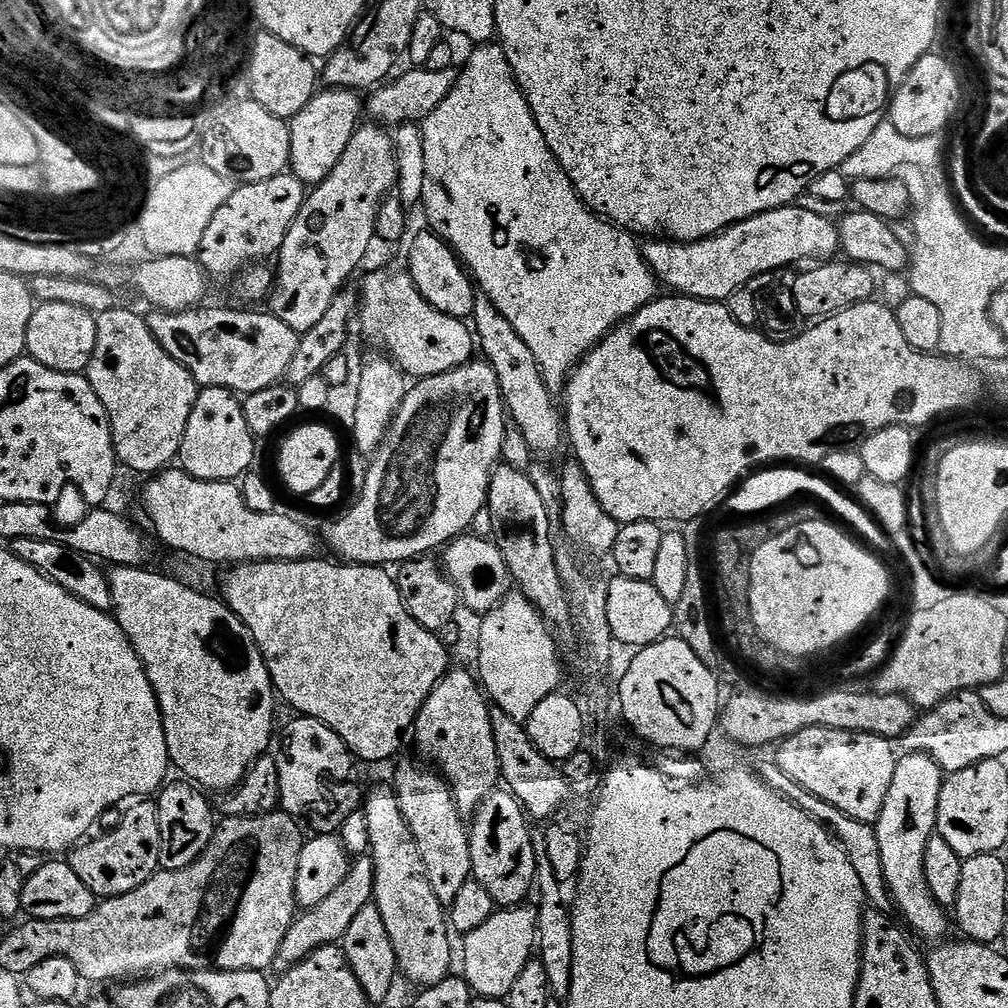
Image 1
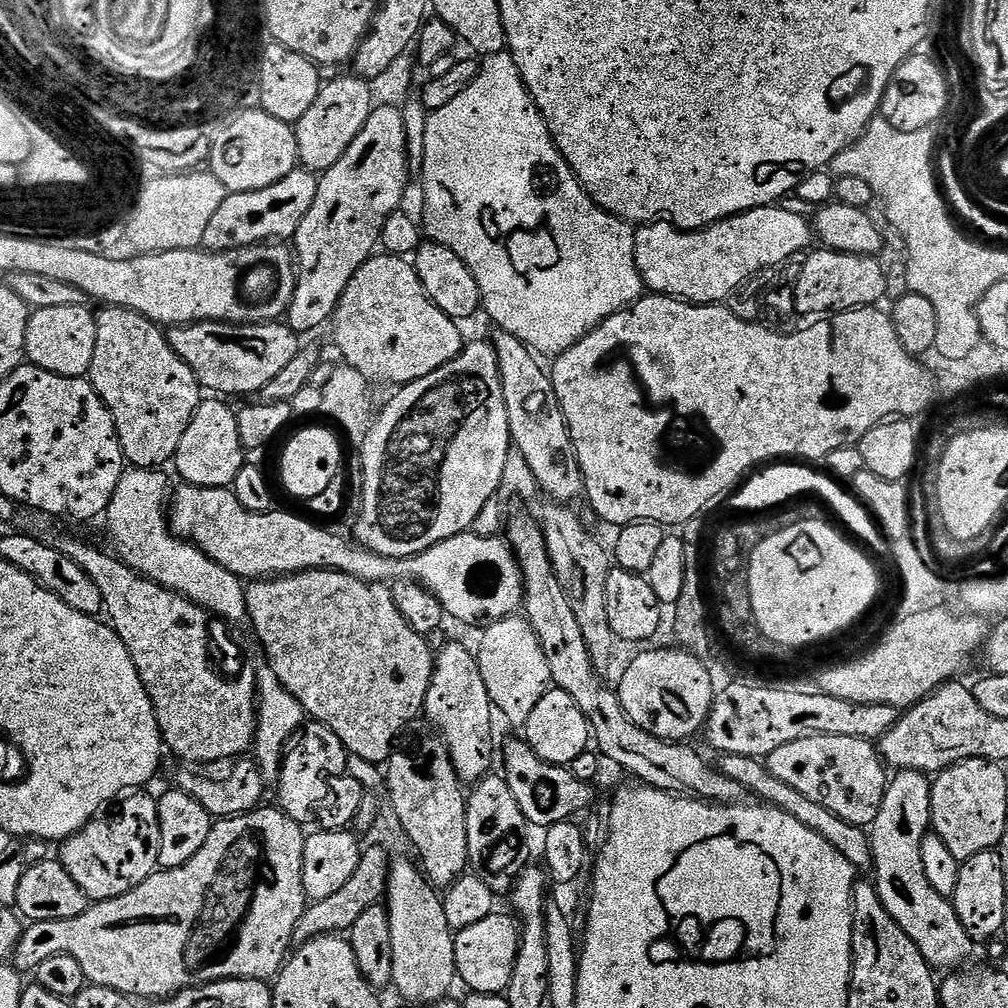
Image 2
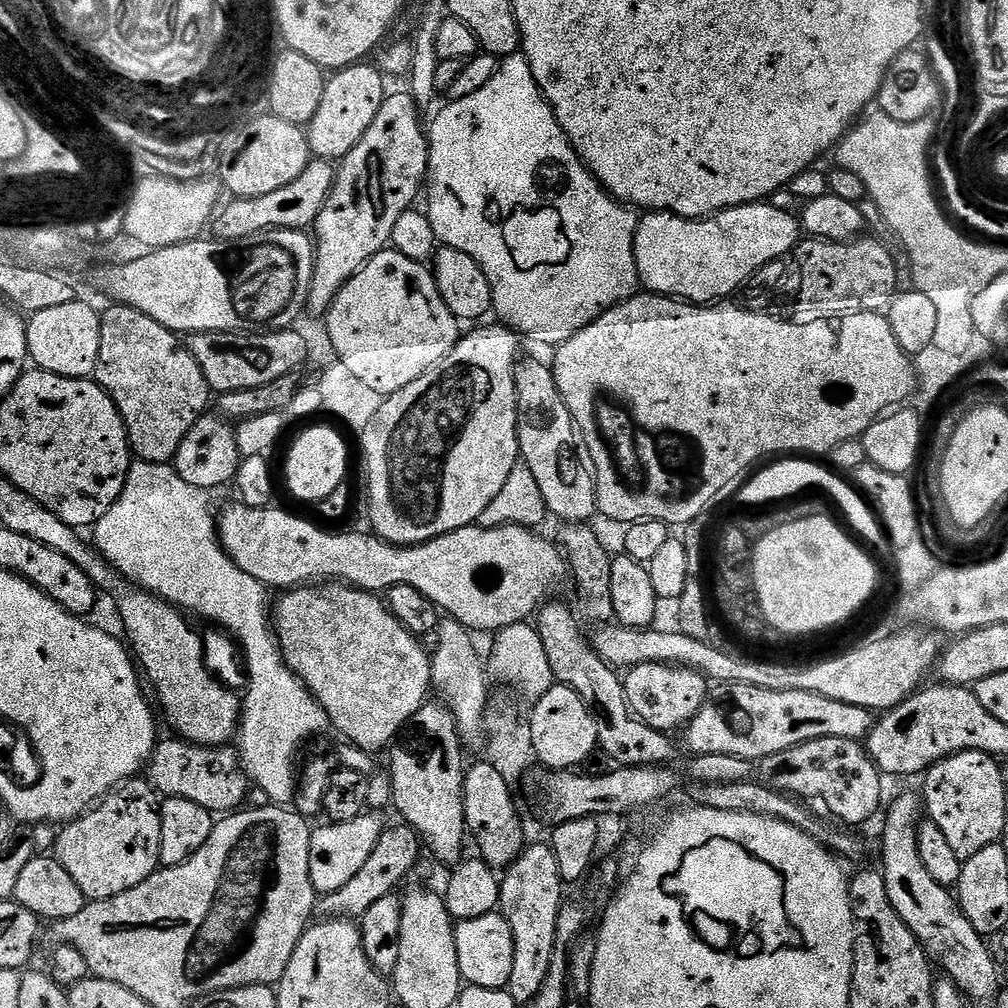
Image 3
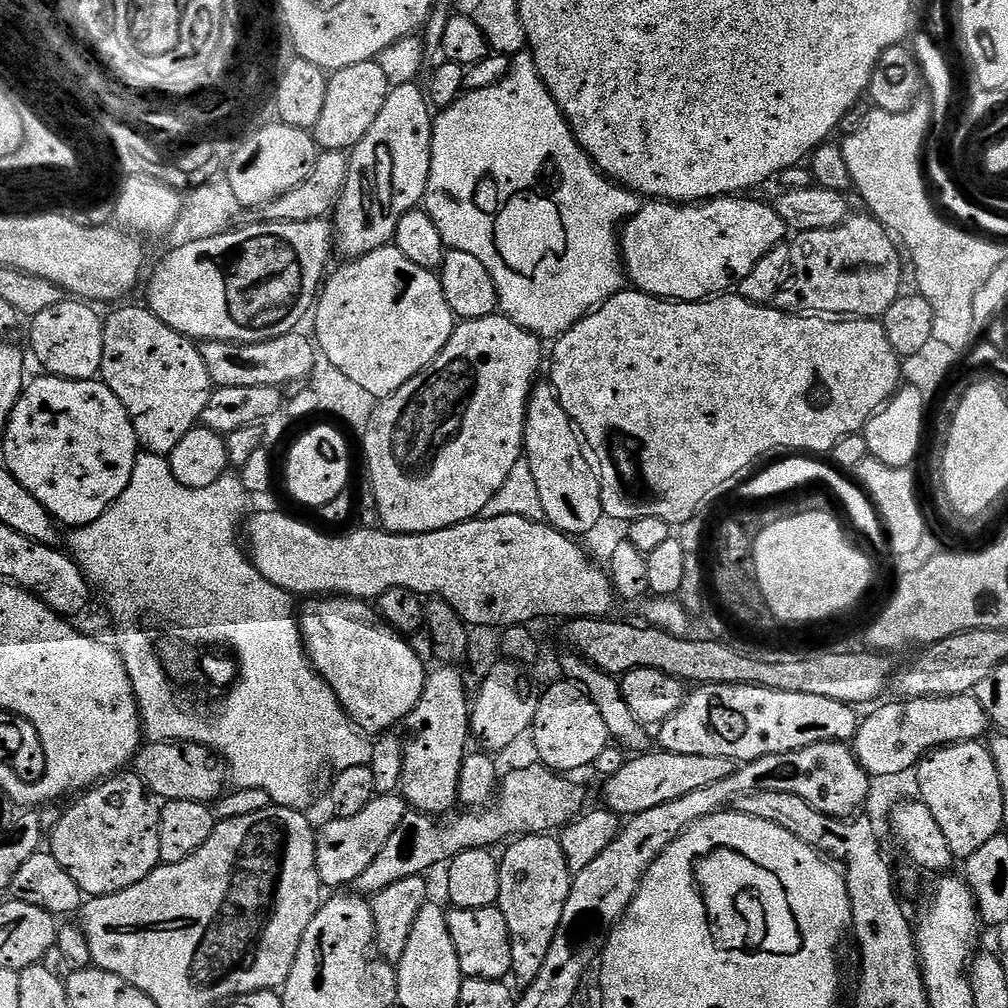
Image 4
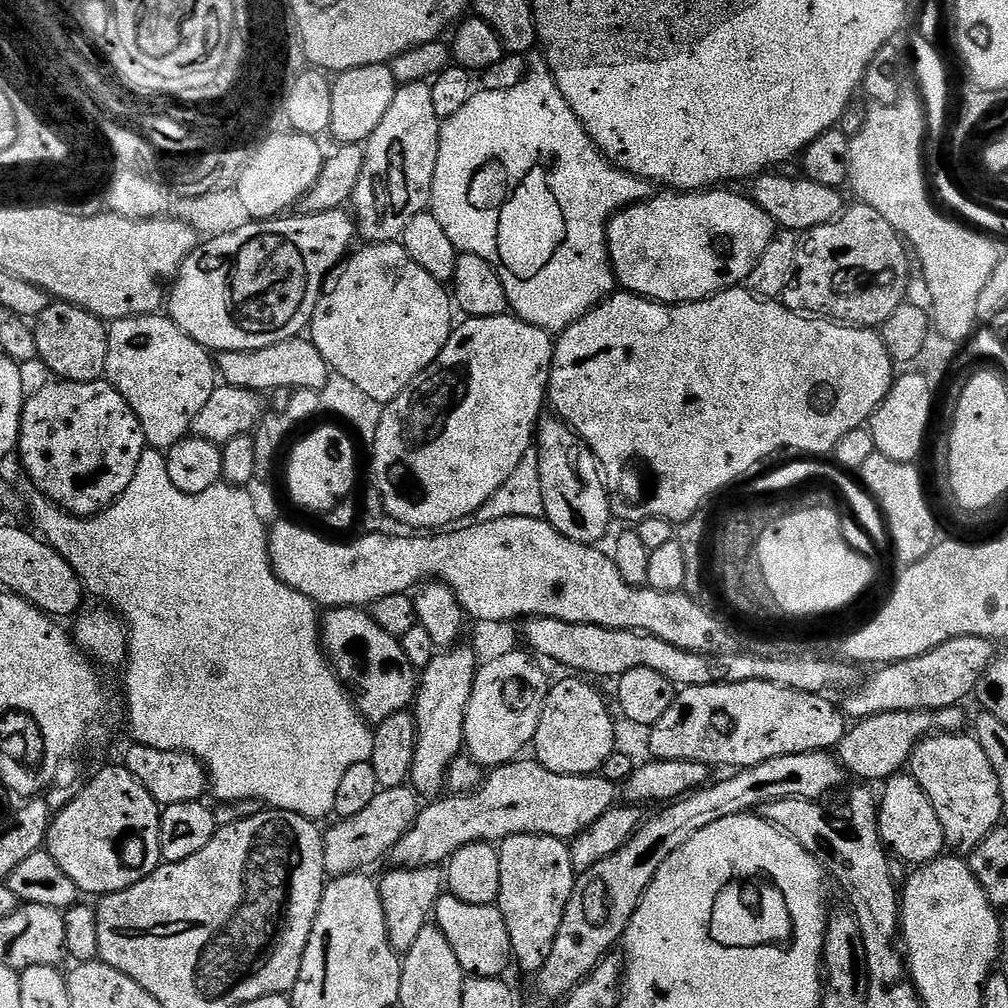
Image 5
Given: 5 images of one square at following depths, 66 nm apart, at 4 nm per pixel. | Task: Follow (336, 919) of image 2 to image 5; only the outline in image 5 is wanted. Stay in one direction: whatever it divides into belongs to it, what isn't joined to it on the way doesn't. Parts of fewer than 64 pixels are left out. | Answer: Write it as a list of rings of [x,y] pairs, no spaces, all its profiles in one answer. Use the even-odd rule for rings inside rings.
[[[517,758],[510,764],[500,764],[497,768],[491,769],[491,771],[483,777],[483,783],[471,792],[458,793],[456,795],[448,794],[443,798],[436,798],[431,802],[425,803],[417,814],[416,820],[410,826],[410,830],[406,830],[404,837],[402,837],[392,848],[390,860],[393,861],[391,863],[397,868],[430,868],[433,866],[440,866],[447,862],[458,850],[462,850],[462,846],[470,846],[471,844],[496,844],[511,836],[521,836],[522,834],[530,834],[531,836],[553,836],[559,840],[571,842],[586,831],[588,827],[592,826],[594,822],[602,818],[607,811],[617,807],[618,800],[616,800],[616,792],[618,792],[618,786],[614,782],[610,782],[602,774],[593,774],[591,776],[554,774],[550,770],[546,770],[546,766],[542,766],[535,758],[528,758],[528,760],[524,759],[525,758]]]

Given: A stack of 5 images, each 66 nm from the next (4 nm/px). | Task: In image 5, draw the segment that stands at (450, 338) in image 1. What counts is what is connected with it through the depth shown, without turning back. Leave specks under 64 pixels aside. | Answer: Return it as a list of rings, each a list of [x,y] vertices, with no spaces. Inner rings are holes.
[[[369,243],[364,247],[368,248],[353,251],[347,257],[344,273],[337,278],[336,285],[333,288],[331,285],[321,295],[312,315],[310,339],[335,375],[354,382],[358,390],[370,394],[370,398],[383,406],[402,394],[408,383],[442,354],[446,342],[452,337],[454,300],[441,281],[430,278],[430,274],[406,254],[403,243]]]

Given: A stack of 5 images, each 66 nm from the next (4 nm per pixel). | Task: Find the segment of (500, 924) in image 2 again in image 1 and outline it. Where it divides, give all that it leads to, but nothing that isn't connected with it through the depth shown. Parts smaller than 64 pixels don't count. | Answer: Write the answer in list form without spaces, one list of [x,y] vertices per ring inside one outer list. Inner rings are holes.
[[[517,906],[493,911],[482,926],[467,933],[464,940],[464,972],[462,978],[477,997],[498,1000],[507,997],[509,990],[518,982],[518,974],[534,958],[538,948],[535,907]]]

